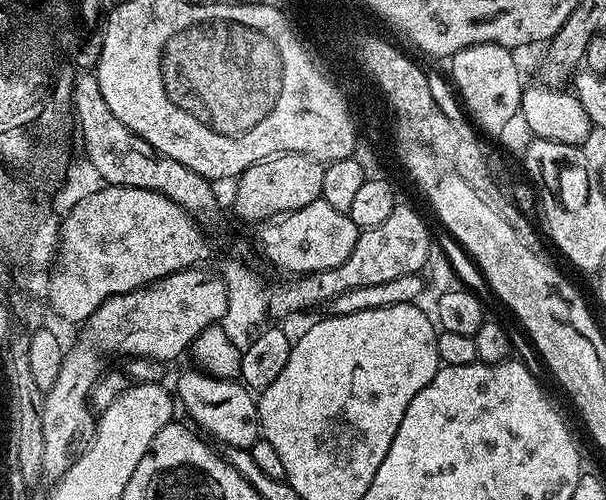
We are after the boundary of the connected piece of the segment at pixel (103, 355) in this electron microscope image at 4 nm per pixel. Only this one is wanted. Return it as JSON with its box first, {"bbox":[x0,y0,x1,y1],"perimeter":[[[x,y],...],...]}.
{"bbox":[42,266,227,482],"perimeter":[[[197,266],[194,268],[185,268],[181,271],[178,272],[171,272],[168,276],[163,276],[161,280],[155,280],[153,284],[145,284],[143,288],[135,288],[133,292],[127,292],[126,294],[122,294],[121,296],[111,296],[109,300],[106,302],[102,302],[102,306],[98,306],[98,310],[94,310],[94,314],[90,314],[90,318],[88,320],[85,320],[83,325],[82,325],[82,331],[84,333],[81,334],[80,336],[80,341],[77,342],[76,345],[73,346],[73,348],[69,347],[67,351],[65,351],[64,354],[64,361],[62,362],[62,370],[58,372],[58,379],[57,381],[54,382],[54,386],[52,389],[49,390],[49,392],[44,393],[44,409],[42,410],[42,466],[44,467],[43,470],[43,475],[45,477],[49,476],[49,481],[55,482],[60,479],[61,476],[63,476],[64,471],[66,471],[67,468],[69,468],[73,462],[77,458],[80,457],[84,453],[85,450],[88,449],[88,445],[91,444],[92,439],[96,437],[96,422],[97,422],[97,417],[94,415],[93,409],[89,405],[89,396],[91,394],[91,390],[94,387],[94,385],[99,382],[100,377],[105,375],[106,372],[106,366],[104,366],[104,363],[107,362],[108,359],[111,358],[111,356],[122,356],[121,358],[131,358],[131,357],[140,357],[142,359],[150,359],[150,360],[160,360],[160,361],[165,361],[165,362],[172,362],[172,360],[176,360],[179,358],[180,355],[187,353],[189,349],[191,349],[192,344],[195,342],[195,339],[198,338],[200,334],[204,330],[206,330],[208,327],[212,325],[219,325],[221,323],[221,320],[223,316],[226,314],[226,308],[227,308],[227,286],[225,284],[225,281],[223,277],[220,274],[217,274],[215,271],[212,272],[203,272],[203,267]]]}

